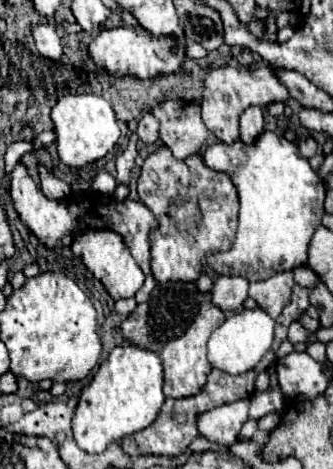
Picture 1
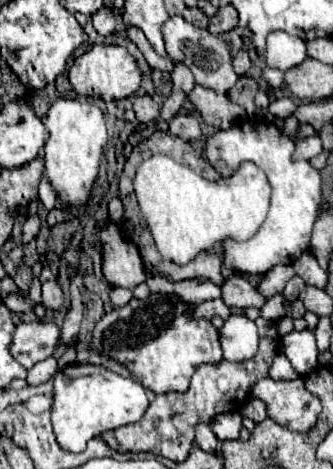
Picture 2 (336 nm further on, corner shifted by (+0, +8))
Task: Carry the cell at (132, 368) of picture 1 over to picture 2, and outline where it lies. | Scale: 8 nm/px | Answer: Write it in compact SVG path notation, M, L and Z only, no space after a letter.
M69 364L53 378L51 422L57 444L65 452L83 452L91 438L141 420L147 406L149 396L137 380L121 378L97 364Z

